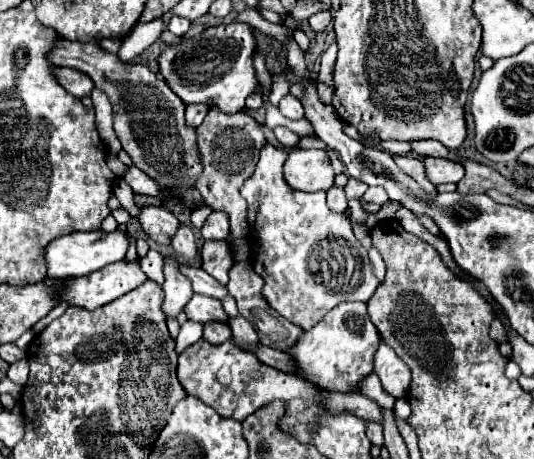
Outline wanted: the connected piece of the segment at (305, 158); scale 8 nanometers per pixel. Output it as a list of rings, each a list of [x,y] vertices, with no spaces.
[[[295,148],[283,166],[285,182],[301,192],[317,192],[333,186],[335,172],[329,156],[323,150],[301,150]]]

